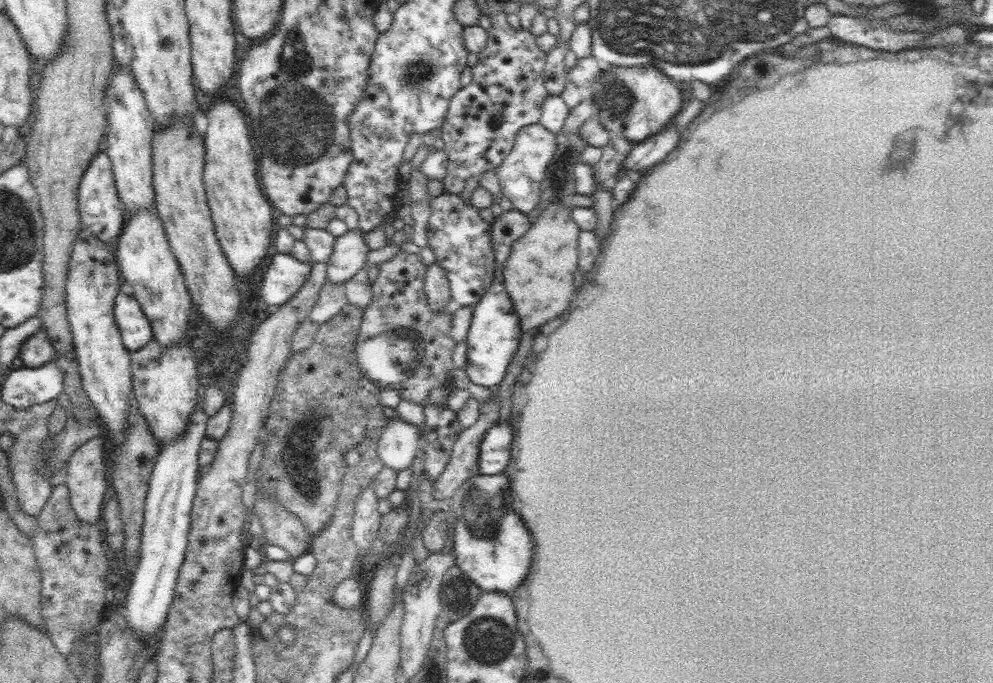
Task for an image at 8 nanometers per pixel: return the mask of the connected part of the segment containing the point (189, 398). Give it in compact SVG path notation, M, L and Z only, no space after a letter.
M153 338L131 356L134 399L159 446L174 442L188 428L199 398L200 363L186 340L183 338L174 346L161 346Z

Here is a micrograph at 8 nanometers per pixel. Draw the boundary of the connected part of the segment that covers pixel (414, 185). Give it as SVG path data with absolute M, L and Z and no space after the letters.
M415 173L409 180L409 193L411 196L411 212L414 220L414 233L411 240L414 244L422 248L427 246L426 227L431 215L430 199L431 195L428 193L426 187L425 175Z

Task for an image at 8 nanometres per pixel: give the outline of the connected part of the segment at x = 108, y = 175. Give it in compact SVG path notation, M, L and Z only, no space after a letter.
M101 150L91 158L91 163L80 180L77 199L82 226L90 229L96 238L107 244L111 244L109 243L111 240L119 237L125 226L127 213L125 204L116 191L111 160Z

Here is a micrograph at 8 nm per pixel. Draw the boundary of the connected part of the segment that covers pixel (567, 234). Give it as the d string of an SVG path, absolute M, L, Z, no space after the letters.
M566 201L548 204L535 215L531 227L513 244L503 277L522 332L538 331L550 318L564 313L574 298L573 276L579 266L577 242L581 228L572 218L572 211Z

